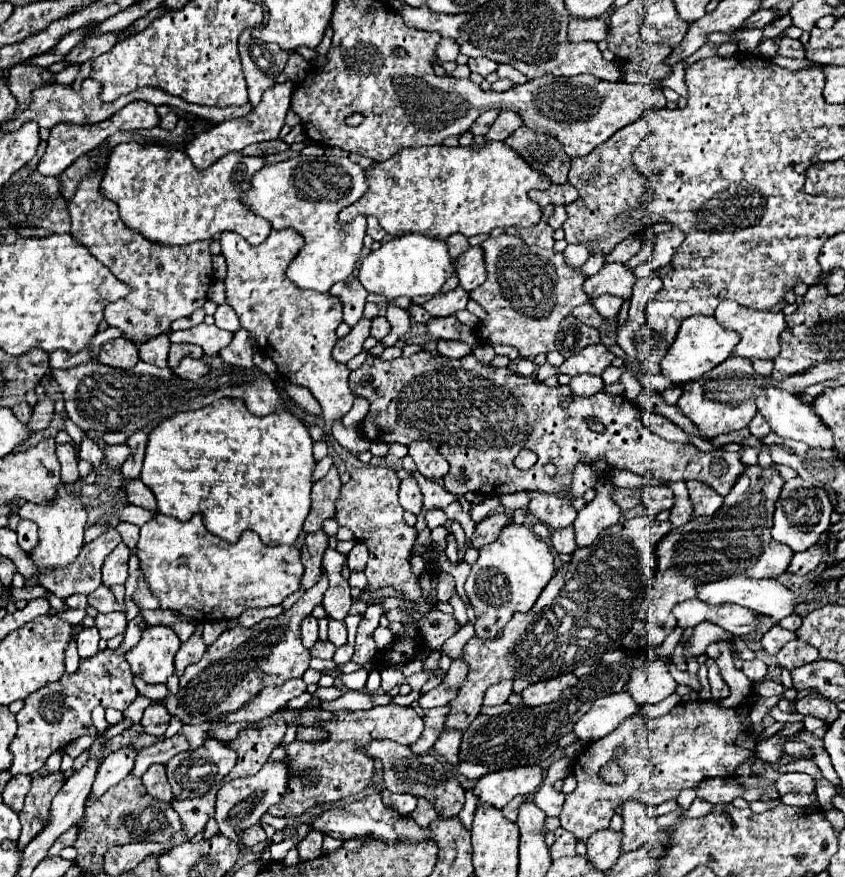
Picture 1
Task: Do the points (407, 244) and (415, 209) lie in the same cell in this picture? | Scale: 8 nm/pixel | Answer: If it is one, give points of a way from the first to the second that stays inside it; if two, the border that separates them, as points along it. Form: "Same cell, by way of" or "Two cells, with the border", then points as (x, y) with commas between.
Two cells, with the border (396, 237), (412, 233), (421, 233), (422, 235), (426, 235), (426, 237), (431, 237), (432, 239), (445, 240)

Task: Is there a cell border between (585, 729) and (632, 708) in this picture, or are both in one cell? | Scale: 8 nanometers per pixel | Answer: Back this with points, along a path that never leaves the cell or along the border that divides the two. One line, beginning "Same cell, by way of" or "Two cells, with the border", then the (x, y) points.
Same cell, by way of (607, 714)

